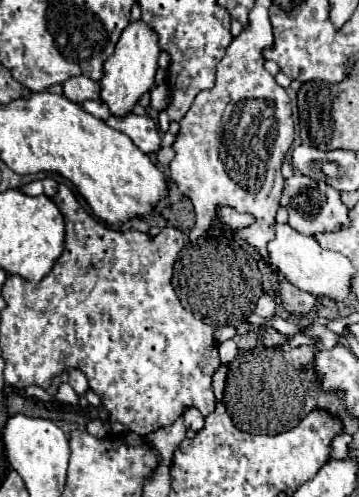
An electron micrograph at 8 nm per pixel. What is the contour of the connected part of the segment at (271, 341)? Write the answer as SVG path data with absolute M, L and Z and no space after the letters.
M266 329L264 335L258 339L258 345L262 345L262 347L282 347L286 341L288 341L286 335L278 333L276 329Z

